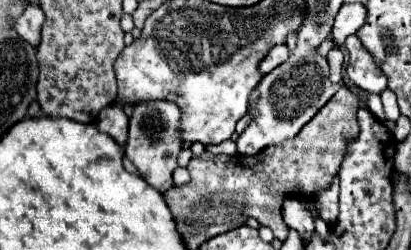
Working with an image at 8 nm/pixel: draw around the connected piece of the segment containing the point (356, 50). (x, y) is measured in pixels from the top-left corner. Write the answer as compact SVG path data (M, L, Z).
M357 35L347 37L345 47L349 51L349 63L347 63L347 77L349 81L369 93L381 93L387 87L387 77L383 71L375 65L369 51L361 45Z

